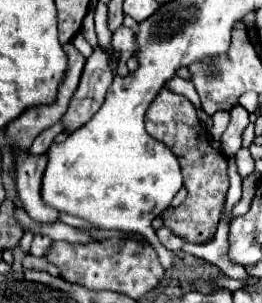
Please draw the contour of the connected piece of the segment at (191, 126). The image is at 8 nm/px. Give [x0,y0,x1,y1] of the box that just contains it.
[146,89,228,243]

